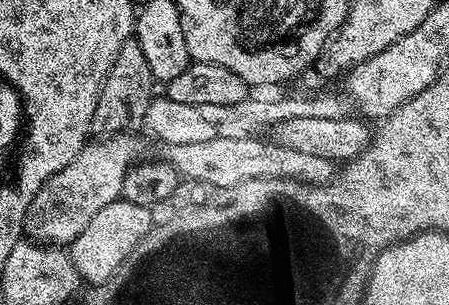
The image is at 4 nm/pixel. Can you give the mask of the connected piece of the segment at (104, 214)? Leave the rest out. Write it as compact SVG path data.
M117 200L106 204L82 232L70 244L70 253L74 268L79 272L85 283L96 282L103 284L115 277L118 268L134 252L134 248L152 231L154 219L153 211L147 206L130 204L123 200Z

